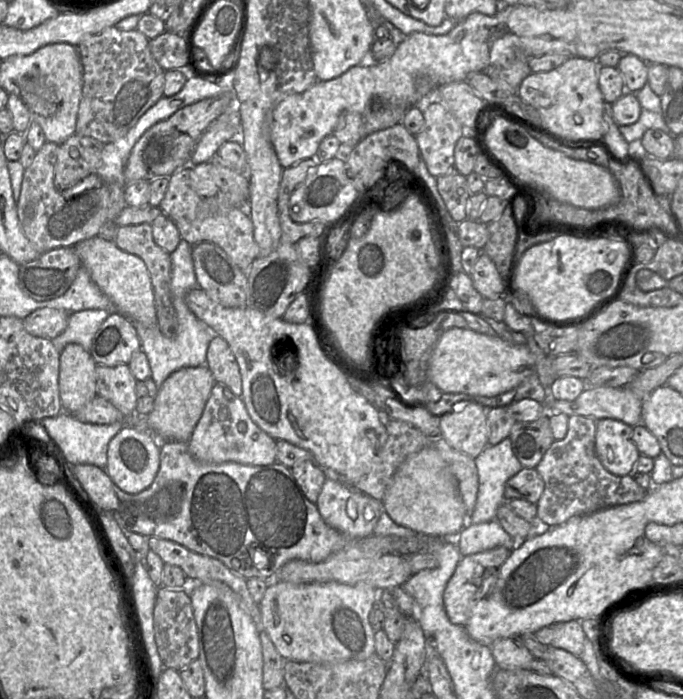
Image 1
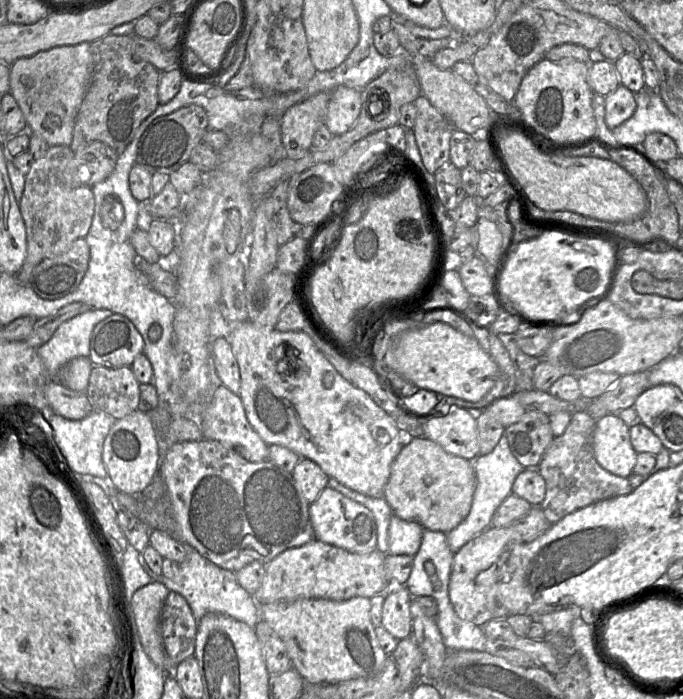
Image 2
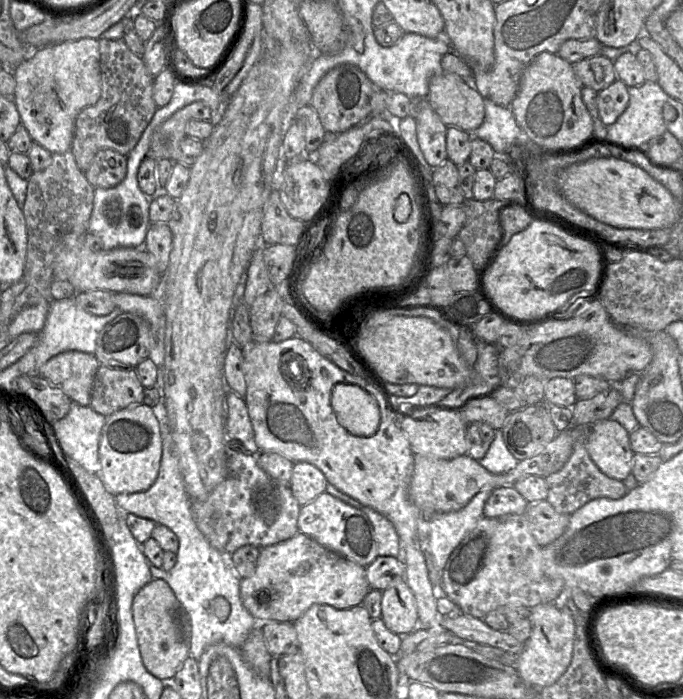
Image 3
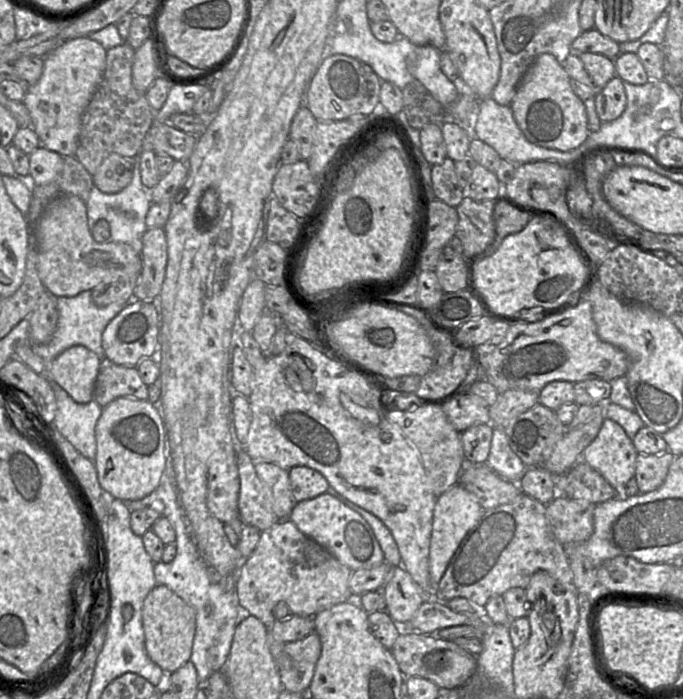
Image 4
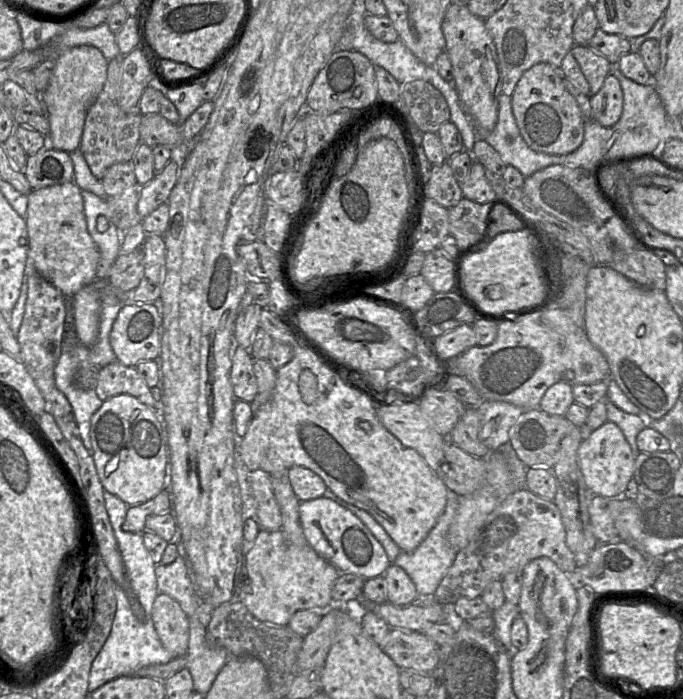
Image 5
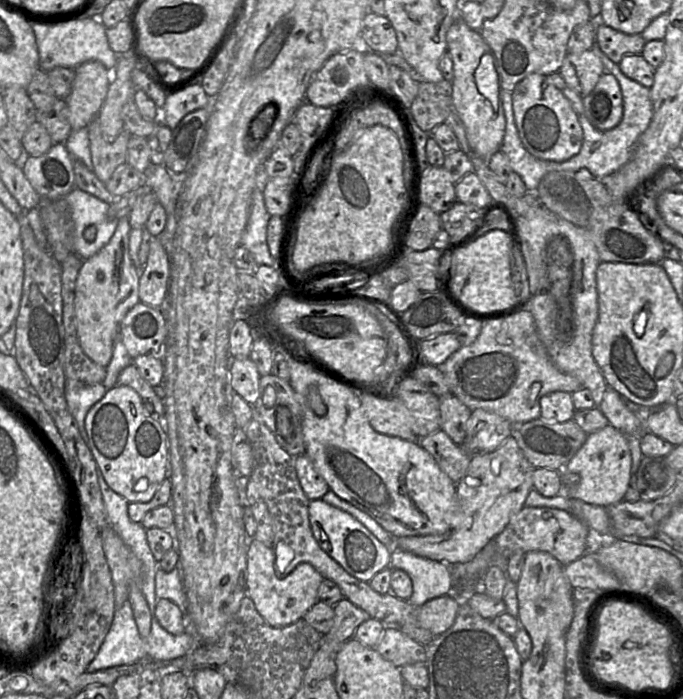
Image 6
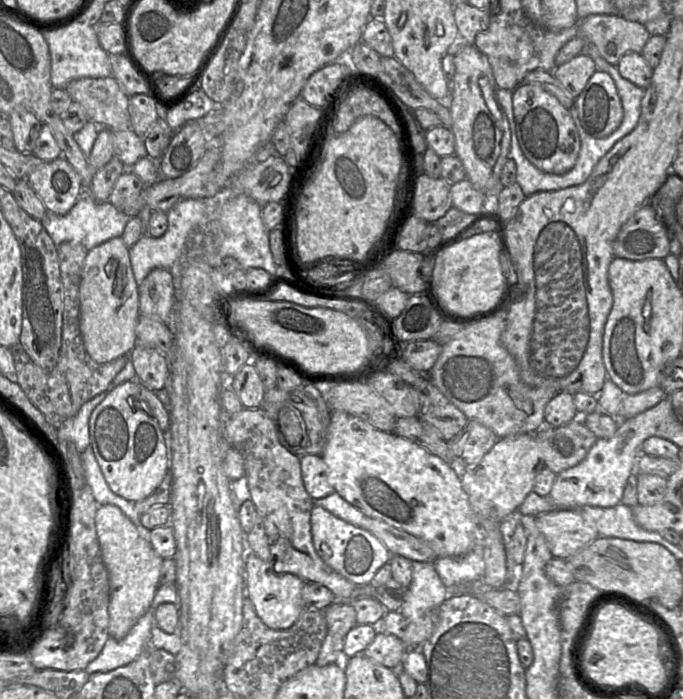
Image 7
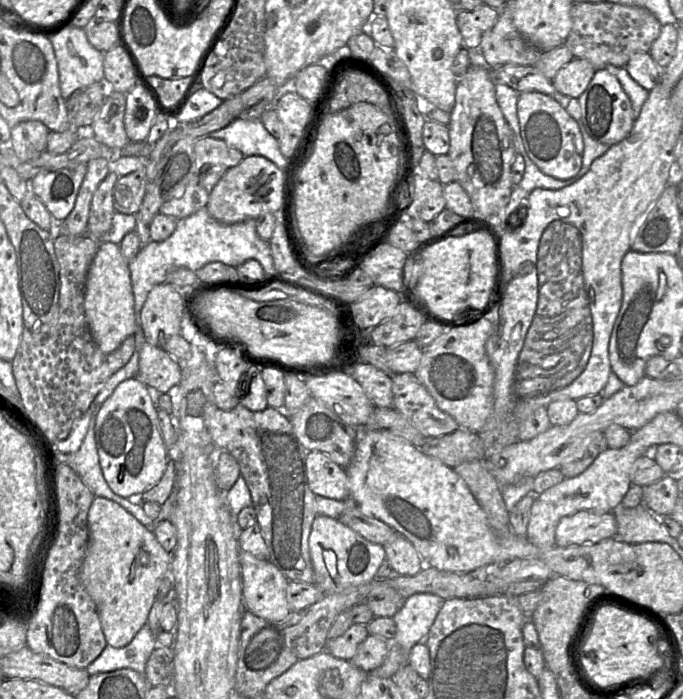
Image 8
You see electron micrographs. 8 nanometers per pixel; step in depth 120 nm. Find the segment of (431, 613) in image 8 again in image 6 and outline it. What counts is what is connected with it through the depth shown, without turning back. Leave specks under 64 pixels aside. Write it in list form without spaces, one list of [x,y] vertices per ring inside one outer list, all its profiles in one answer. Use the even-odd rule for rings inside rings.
[[[394,546],[391,568],[404,570],[411,578],[413,592],[407,600],[418,608],[427,601],[452,592],[451,566],[445,562],[422,557]]]

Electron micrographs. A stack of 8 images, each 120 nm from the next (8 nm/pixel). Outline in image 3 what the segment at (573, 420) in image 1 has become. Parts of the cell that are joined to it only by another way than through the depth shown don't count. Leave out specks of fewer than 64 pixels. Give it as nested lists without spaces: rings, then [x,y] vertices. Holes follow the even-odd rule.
[[[587,430],[583,431],[583,439],[575,442],[573,452],[566,464],[559,471],[545,477],[548,489],[546,500],[562,514],[571,515],[587,502],[597,498],[616,500],[628,493],[622,481],[605,475],[590,458],[586,448],[586,436]]]

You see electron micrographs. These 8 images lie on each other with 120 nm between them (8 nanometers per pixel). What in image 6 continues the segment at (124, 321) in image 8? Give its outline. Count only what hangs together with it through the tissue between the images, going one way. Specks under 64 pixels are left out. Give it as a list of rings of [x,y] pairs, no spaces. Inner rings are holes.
[[[129,217],[120,218],[108,244],[83,261],[76,281],[75,315],[80,345],[85,354],[102,367],[107,367],[111,361],[122,320],[140,301],[140,276],[129,254],[131,229]]]

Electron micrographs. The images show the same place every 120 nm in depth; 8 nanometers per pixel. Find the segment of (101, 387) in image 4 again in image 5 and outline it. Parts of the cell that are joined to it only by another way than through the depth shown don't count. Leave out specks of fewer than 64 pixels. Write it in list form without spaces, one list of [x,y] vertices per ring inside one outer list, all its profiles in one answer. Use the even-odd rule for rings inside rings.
[[[119,361],[100,369],[95,391],[102,401],[119,394],[129,394],[149,407],[154,407],[156,403],[136,367],[126,366]]]

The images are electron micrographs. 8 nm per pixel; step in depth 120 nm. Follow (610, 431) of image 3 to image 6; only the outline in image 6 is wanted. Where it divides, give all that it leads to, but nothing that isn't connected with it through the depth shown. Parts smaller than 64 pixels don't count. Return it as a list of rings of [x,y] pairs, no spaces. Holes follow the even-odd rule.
[[[608,424],[604,428],[588,434],[585,443],[561,471],[578,474],[580,483],[573,493],[566,493],[569,498],[585,503],[609,507],[624,500],[631,474],[631,452],[627,437],[618,429]]]

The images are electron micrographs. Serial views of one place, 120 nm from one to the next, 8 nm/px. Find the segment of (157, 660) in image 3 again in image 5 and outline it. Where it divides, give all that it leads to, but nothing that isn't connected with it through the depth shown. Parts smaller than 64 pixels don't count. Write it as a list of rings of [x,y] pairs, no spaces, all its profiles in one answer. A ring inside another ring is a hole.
[[[159,593],[153,602],[152,620],[159,640],[173,658],[186,655],[189,643],[189,619],[179,603]]]

